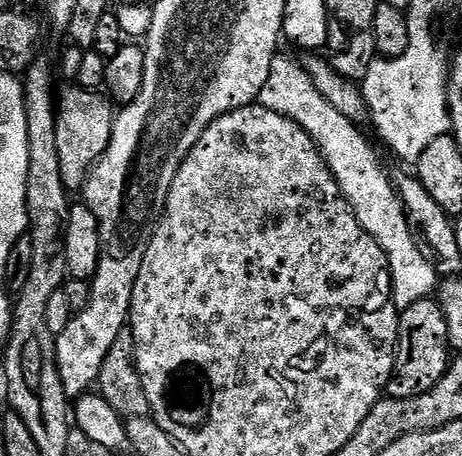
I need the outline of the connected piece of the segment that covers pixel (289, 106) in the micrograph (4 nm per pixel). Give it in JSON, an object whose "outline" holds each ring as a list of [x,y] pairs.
{"outline":[[[285,52],[278,53],[277,57],[271,60],[271,72],[267,76],[267,84],[263,84],[259,105],[267,108],[271,112],[279,112],[279,116],[288,116],[299,124],[315,140],[315,144],[321,150],[321,155],[325,157],[325,162],[331,168],[343,196],[349,201],[349,206],[355,212],[359,224],[381,247],[385,253],[385,259],[389,265],[389,275],[393,281],[393,303],[397,306],[398,311],[411,308],[419,300],[430,297],[438,289],[439,275],[431,264],[427,264],[427,259],[423,257],[423,252],[419,252],[417,238],[409,226],[409,217],[405,214],[405,205],[397,194],[397,188],[394,179],[385,175],[385,170],[381,167],[381,162],[377,159],[377,154],[373,151],[373,146],[360,134],[358,123],[352,122],[335,104],[331,104],[315,88],[311,76],[302,68],[300,61],[295,57],[288,58]]]}

